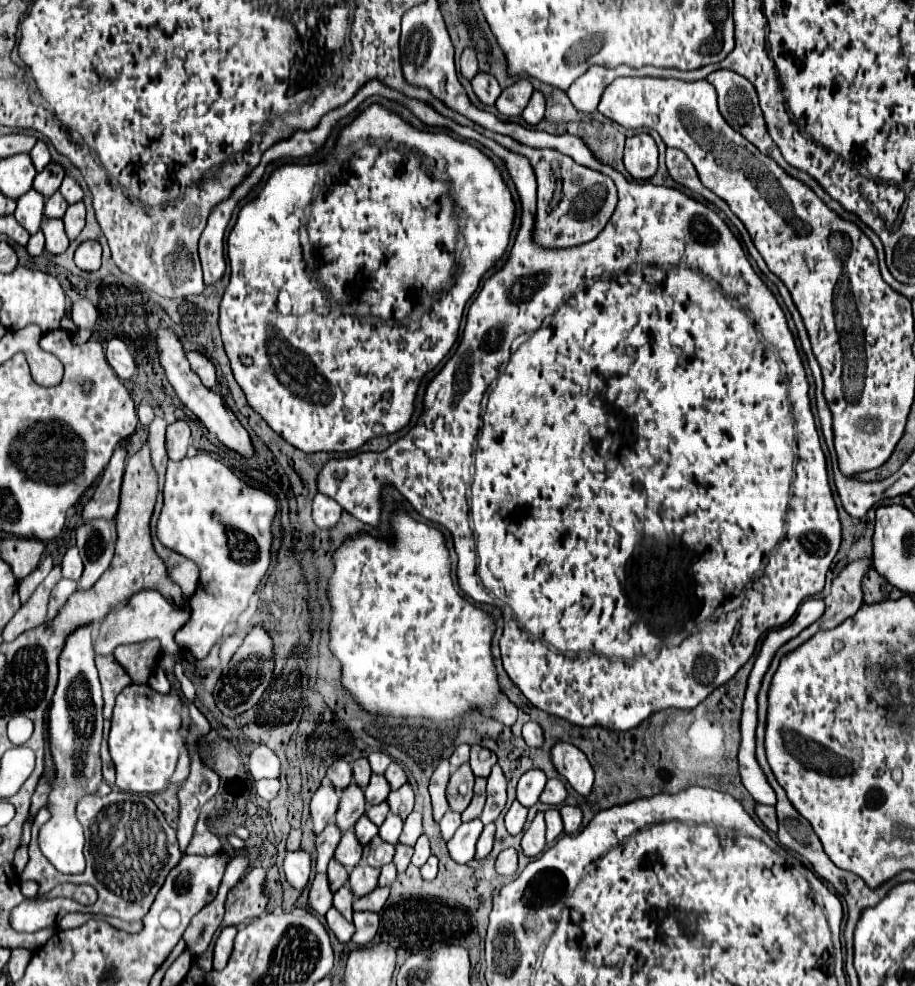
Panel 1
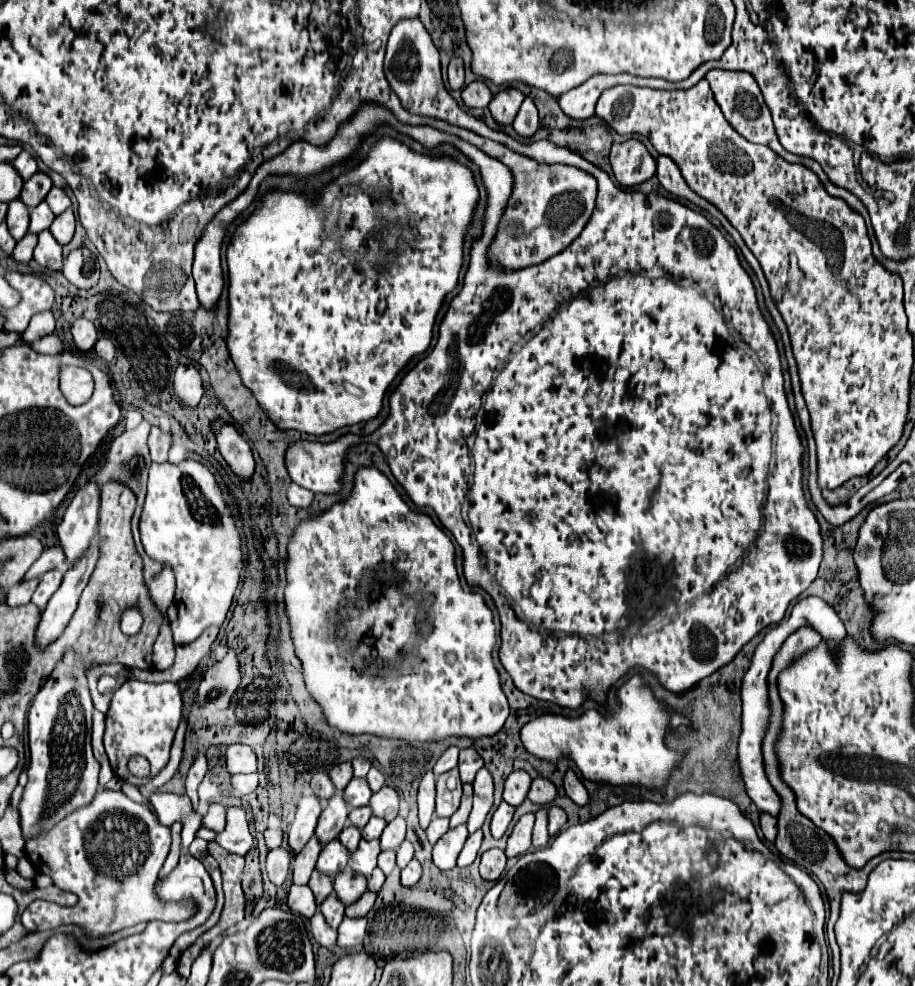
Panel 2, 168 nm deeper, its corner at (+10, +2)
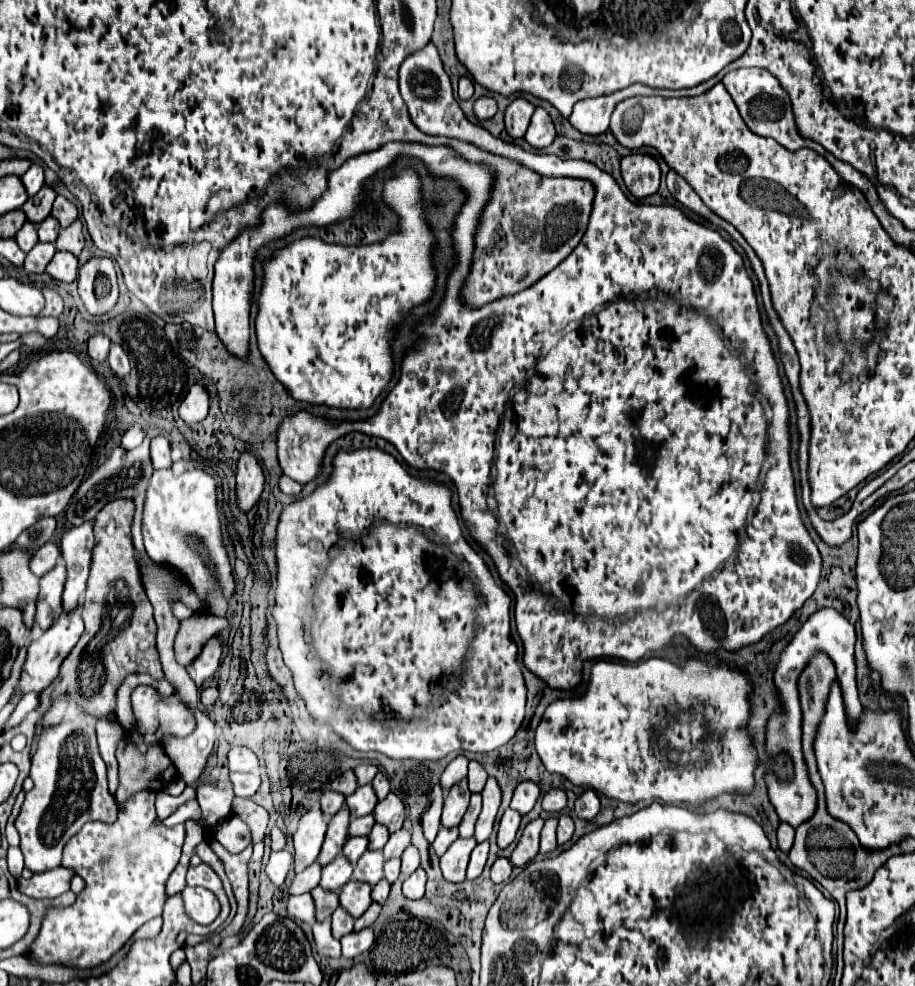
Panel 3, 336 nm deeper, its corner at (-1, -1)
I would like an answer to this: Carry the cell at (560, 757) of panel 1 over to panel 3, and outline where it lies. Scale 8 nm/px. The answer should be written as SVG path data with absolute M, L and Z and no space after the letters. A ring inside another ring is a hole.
M587 788L575 800L575 812L577 812L577 816L581 816L585 820L591 820L599 812L599 798L597 798L597 794L591 788Z

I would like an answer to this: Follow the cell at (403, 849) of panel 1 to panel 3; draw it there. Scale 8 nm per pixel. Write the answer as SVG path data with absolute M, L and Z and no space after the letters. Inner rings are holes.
M391 858L385 862L385 878L389 882L395 882L399 878L399 870L401 870L401 860L399 858Z

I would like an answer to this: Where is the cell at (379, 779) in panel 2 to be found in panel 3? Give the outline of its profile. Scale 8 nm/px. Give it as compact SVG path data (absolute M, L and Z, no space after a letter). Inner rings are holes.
M377 772L375 780L373 780L371 784L373 784L375 794L377 794L377 798L379 798L379 800L383 800L383 796L387 796L387 794L389 794L389 780L387 780L387 776L385 776L383 772Z

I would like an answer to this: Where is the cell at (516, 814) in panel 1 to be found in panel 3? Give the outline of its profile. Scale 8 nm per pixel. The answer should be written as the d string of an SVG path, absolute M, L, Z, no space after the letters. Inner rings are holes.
M507 808L505 814L503 814L503 818L501 818L499 832L497 832L497 844L499 844L499 848L507 848L515 840L517 830L519 830L519 824L521 824L519 812Z

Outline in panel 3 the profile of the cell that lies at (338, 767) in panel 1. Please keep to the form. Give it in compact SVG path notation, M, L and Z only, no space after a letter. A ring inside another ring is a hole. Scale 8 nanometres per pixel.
M325 790L323 796L321 796L321 810L323 810L325 816L333 816L335 812L339 812L343 802L345 802L343 794L333 792L333 790Z

